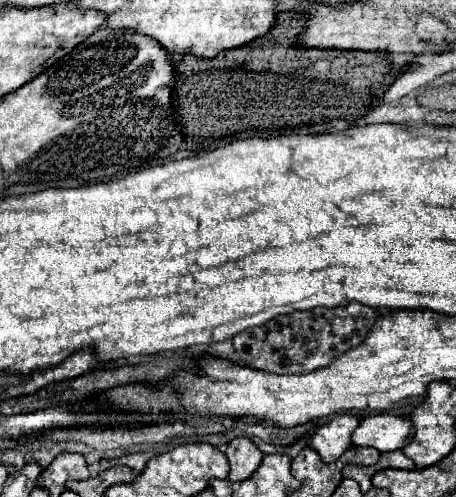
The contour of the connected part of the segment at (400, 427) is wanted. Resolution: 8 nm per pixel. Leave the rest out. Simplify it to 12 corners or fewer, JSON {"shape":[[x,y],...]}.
{"shape":[[366,417],[352,433],[358,447],[404,449],[414,437],[406,417]]}

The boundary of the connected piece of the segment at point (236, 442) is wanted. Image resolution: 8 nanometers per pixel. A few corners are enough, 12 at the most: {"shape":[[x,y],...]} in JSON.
{"shape":[[246,437],[224,451],[230,481],[248,479],[260,465],[260,449]]}

